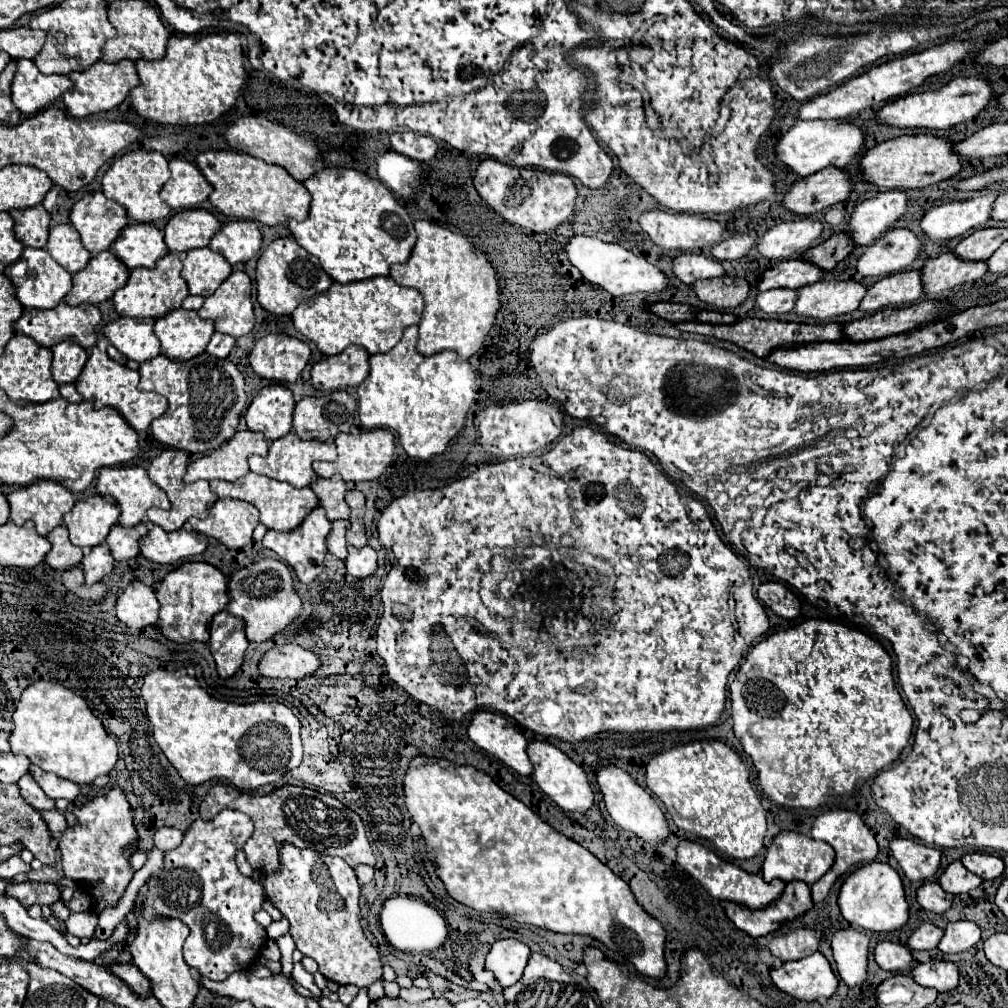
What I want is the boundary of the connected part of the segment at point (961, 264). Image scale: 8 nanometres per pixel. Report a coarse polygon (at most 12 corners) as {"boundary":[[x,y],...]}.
{"boundary":[[945,252],[919,270],[925,294],[959,290],[987,272]]}

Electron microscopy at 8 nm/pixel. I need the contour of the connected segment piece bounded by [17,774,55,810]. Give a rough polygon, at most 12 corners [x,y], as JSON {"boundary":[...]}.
{"boundary":[[29,774],[17,782],[25,802],[37,810],[53,810],[45,796]]}

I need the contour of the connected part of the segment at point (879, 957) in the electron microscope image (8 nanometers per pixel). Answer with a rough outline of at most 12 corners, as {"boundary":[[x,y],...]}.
{"boundary":[[895,942],[875,946],[881,970],[899,972],[911,966],[909,948]]}

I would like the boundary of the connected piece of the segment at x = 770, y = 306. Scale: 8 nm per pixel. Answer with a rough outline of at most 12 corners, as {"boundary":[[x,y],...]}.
{"boundary":[[795,290],[759,292],[757,308],[765,314],[793,310]]}

